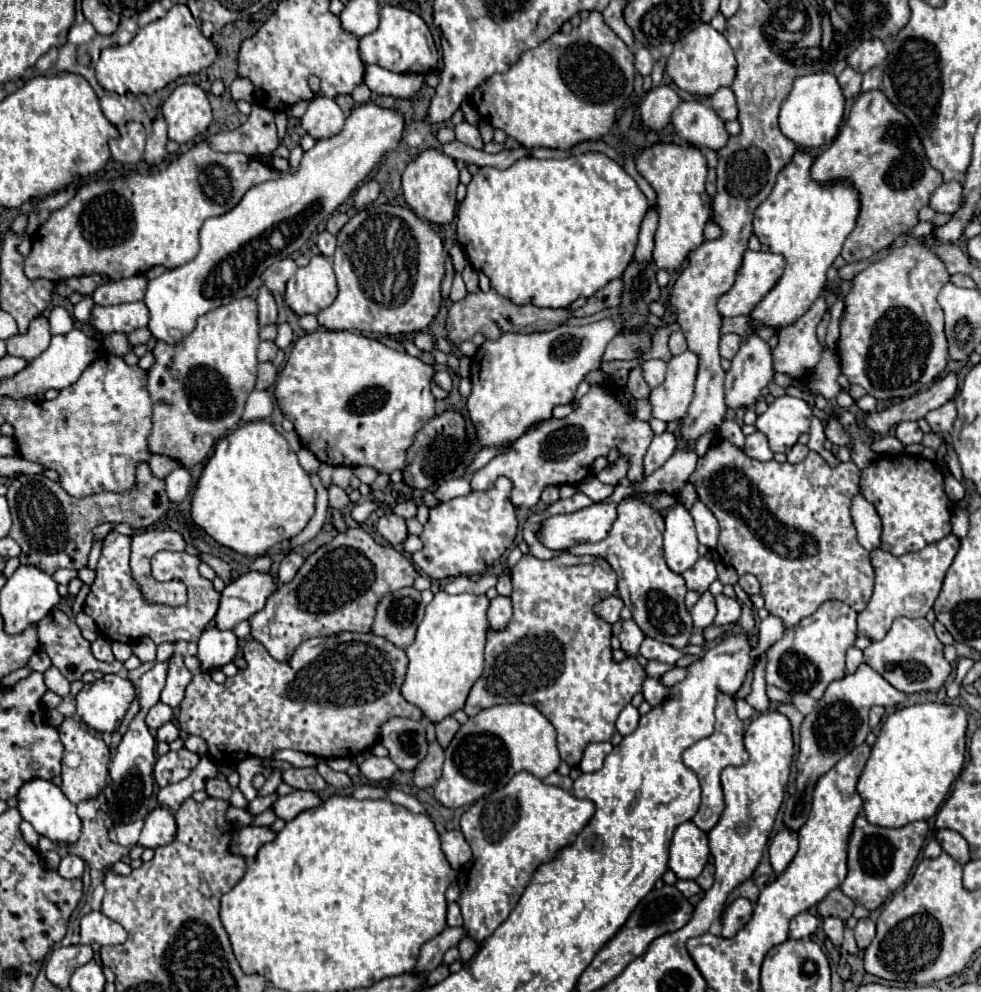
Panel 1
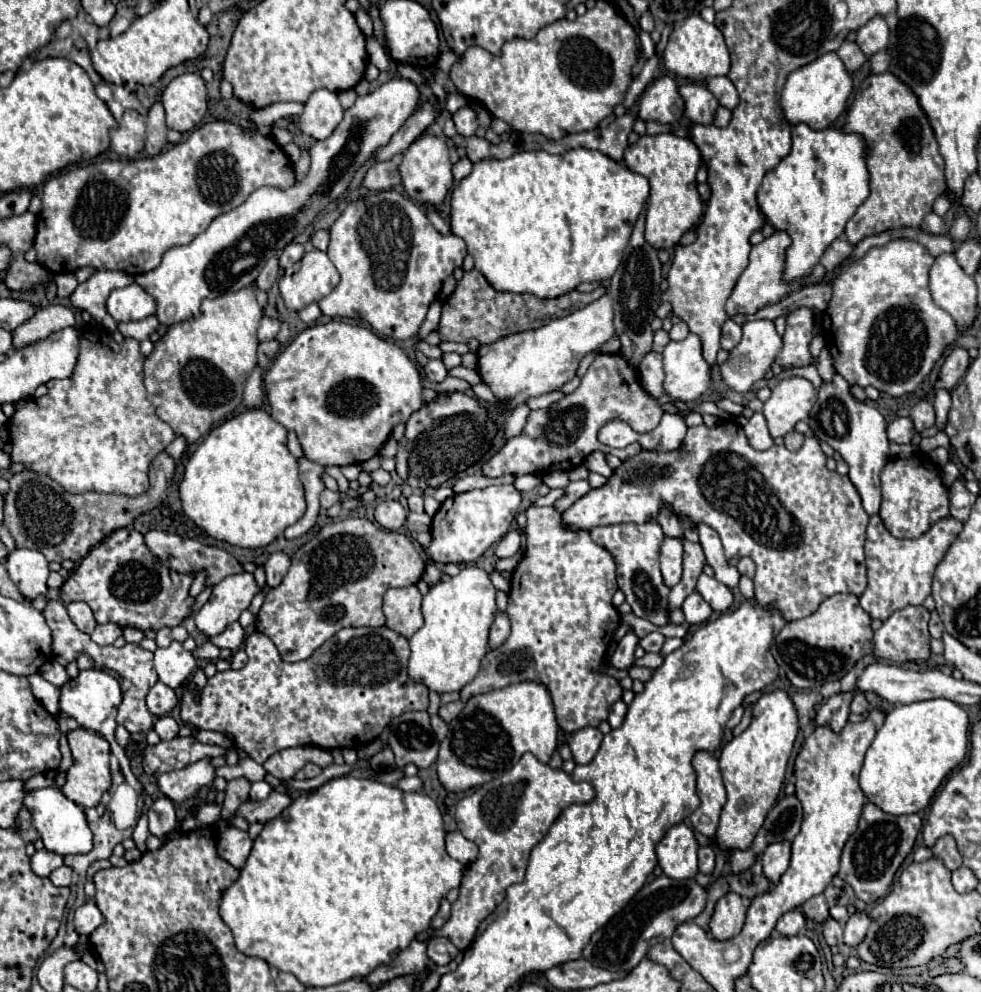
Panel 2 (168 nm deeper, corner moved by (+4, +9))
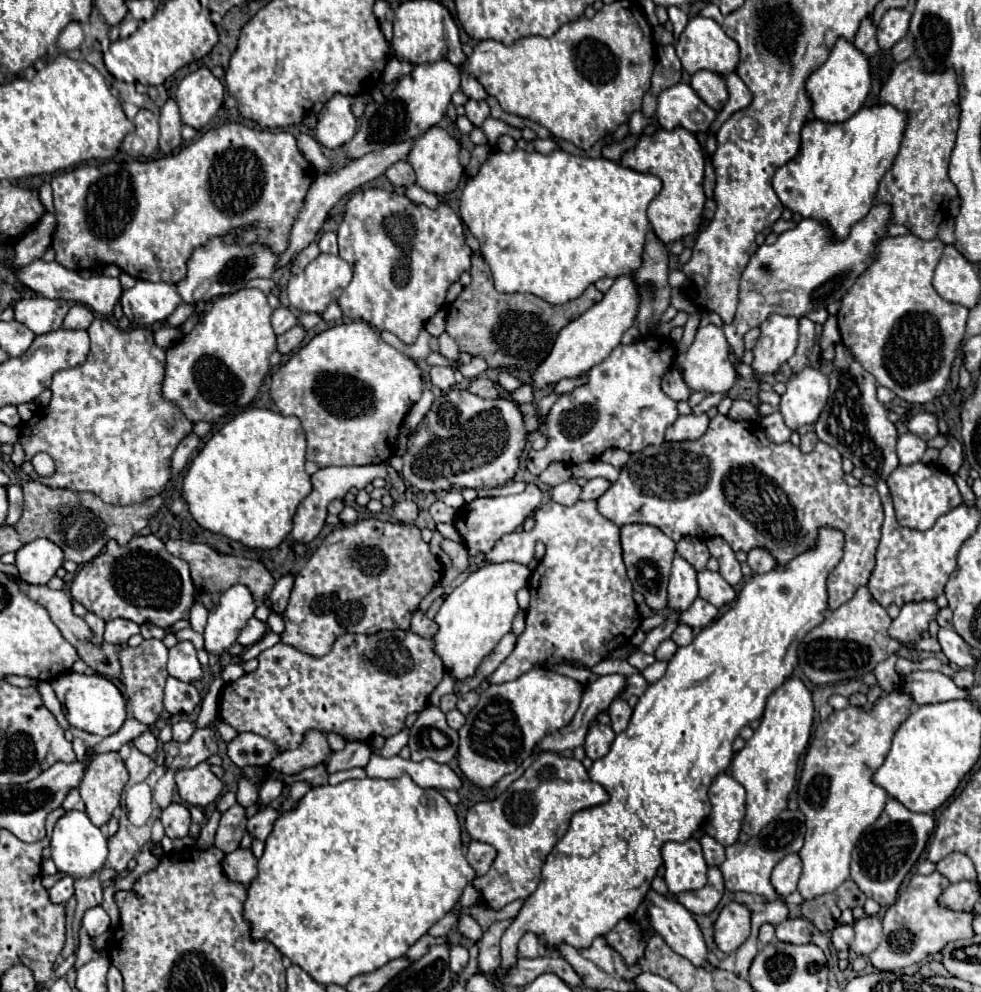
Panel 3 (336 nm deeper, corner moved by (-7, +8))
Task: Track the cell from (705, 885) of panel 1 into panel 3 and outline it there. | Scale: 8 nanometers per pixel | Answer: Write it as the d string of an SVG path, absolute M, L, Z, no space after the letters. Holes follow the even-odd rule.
M702 836L700 838L700 844L702 844L702 852L704 852L704 860L708 866L720 866L726 858L726 852L724 852L724 846L720 846L714 838L710 836Z

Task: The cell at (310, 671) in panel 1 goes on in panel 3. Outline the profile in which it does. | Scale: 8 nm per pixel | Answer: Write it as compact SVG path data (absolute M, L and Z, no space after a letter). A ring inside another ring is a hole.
M384 630L384 632L376 632L376 634L344 634L344 636L340 636L340 638L334 642L330 654L326 654L324 658L312 658L312 656L308 656L308 654L300 654L300 652L294 650L292 646L278 642L276 646L264 650L264 652L258 656L258 662L260 662L258 670L254 670L254 672L250 672L250 674L244 674L244 676L240 676L236 682L230 682L230 684L224 686L222 696L220 696L220 718L222 718L226 724L230 724L234 730L238 730L238 732L254 732L254 734L258 734L258 736L268 738L268 740L278 748L278 752L284 752L284 750L290 750L290 748L300 746L308 730L318 730L318 732L322 732L322 734L334 732L334 734L342 736L346 742L366 742L366 744L368 744L374 736L384 736L384 738L388 738L388 736L392 736L392 734L398 734L398 732L404 728L404 720L406 720L410 714L422 712L422 710L428 706L428 698L430 698L432 690L440 684L440 680L442 680L442 676L444 676L444 666L442 666L440 658L436 658L436 654L432 654L432 642L426 640L426 638L422 638L422 636L418 636L418 634L414 634L414 632L410 632L410 630Z

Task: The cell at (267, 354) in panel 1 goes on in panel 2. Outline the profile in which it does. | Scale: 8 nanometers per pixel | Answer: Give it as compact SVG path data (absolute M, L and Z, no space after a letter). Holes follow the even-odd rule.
M263 317L263 319L261 319L261 325L259 325L259 331L257 331L259 341L275 339L275 337L277 337L277 333L279 333L279 327L281 327L281 321L279 321L279 319Z

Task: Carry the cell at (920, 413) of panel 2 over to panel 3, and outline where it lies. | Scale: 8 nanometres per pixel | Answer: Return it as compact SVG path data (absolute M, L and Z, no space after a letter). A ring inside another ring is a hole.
M920 412L914 414L914 418L908 422L908 430L918 434L924 440L930 440L938 434L938 418L930 412Z

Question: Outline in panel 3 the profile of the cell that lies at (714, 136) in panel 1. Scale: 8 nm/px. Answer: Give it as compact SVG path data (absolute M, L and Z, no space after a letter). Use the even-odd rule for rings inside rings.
M700 70L700 72L696 72L692 76L690 86L716 112L720 112L722 106L728 100L728 90L726 90L724 78L720 74L714 74L714 72L708 72L708 70Z

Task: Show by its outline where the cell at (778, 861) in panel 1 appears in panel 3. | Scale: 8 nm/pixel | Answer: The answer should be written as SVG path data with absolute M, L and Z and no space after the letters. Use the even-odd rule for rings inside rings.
M796 852L794 854L786 854L772 870L772 886L776 888L776 892L780 896L786 896L786 894L796 890L800 874L802 874L800 856Z

